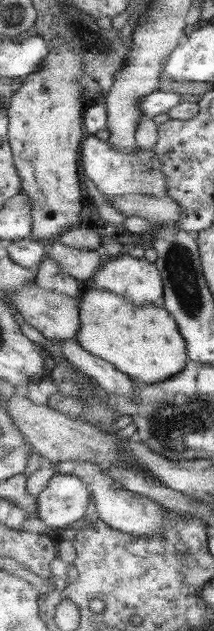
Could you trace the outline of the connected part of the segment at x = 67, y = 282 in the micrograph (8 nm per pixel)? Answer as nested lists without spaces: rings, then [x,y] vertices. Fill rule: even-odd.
[[[47,255],[44,262],[38,267],[37,279],[43,289],[65,293],[73,299],[81,300],[83,297],[84,291],[81,290],[81,281],[77,277],[63,273],[61,265],[51,255]]]

